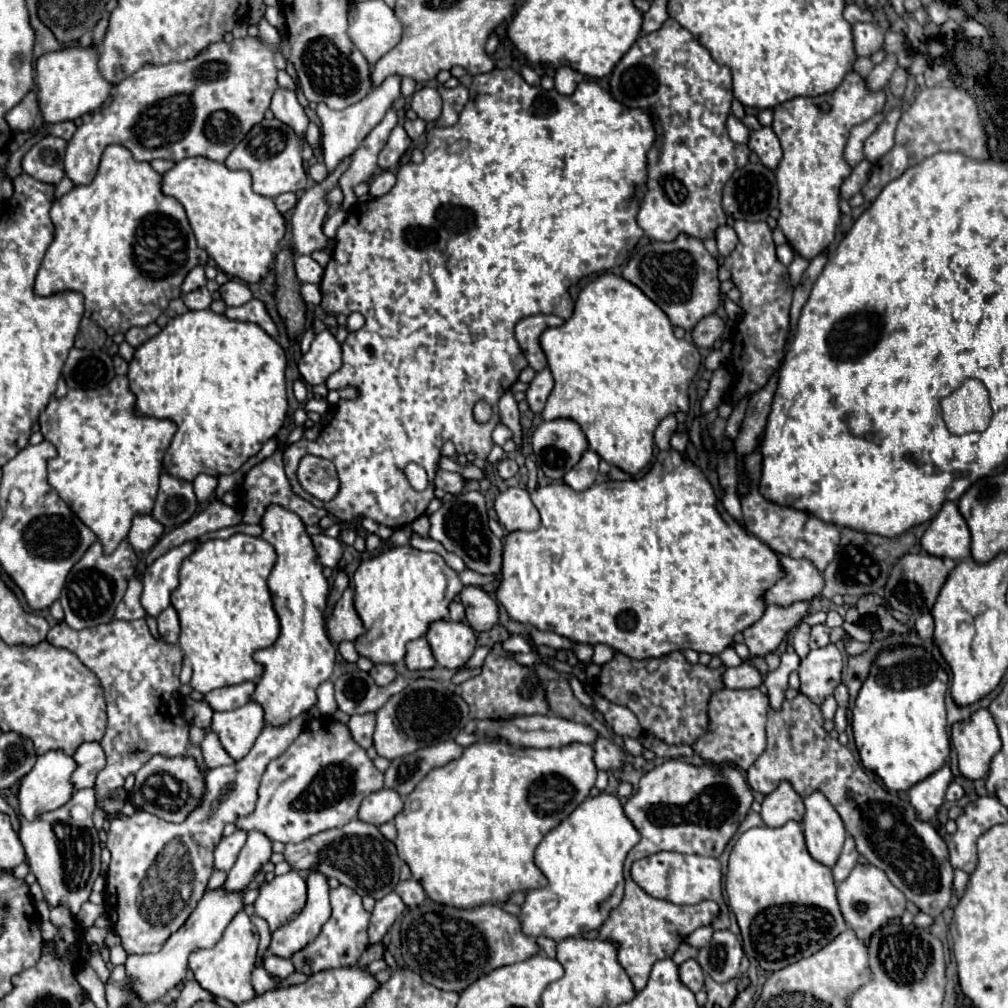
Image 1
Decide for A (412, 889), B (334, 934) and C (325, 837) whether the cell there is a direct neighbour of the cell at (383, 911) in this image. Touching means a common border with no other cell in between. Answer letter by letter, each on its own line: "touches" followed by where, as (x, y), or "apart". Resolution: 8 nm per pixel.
A: touches (400, 898)
B: touches (367, 928)
C: touches (385, 894)

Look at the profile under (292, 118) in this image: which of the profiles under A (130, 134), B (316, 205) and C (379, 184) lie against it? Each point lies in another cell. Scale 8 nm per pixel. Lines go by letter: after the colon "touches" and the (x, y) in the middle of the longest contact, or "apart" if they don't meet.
A: touches (271, 97)
B: apart
C: apart

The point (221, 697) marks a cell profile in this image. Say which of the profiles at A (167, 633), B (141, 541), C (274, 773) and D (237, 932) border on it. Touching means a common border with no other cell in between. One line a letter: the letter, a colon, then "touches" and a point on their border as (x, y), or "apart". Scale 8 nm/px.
A: apart
B: apart
C: apart
D: apart

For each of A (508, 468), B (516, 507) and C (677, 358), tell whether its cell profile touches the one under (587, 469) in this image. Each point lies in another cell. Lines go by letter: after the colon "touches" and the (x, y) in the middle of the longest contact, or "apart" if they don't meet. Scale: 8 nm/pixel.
A: apart
B: apart
C: touches (595, 452)

